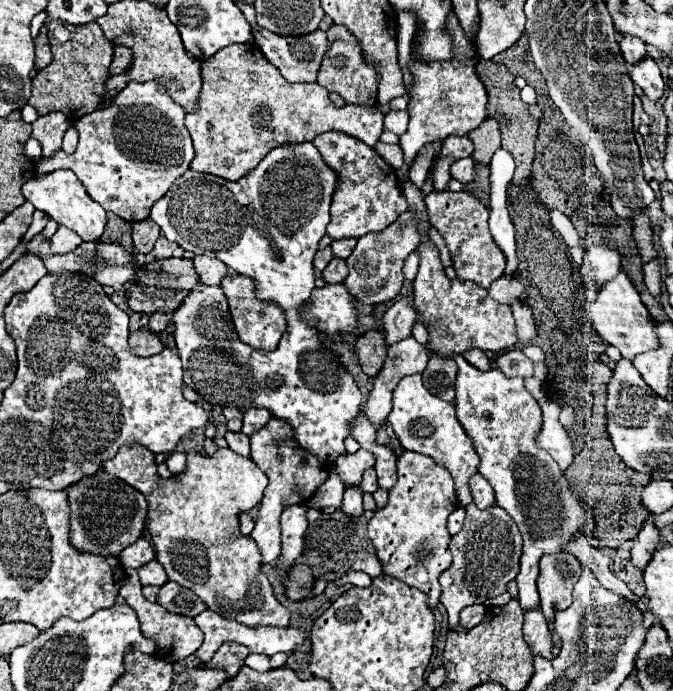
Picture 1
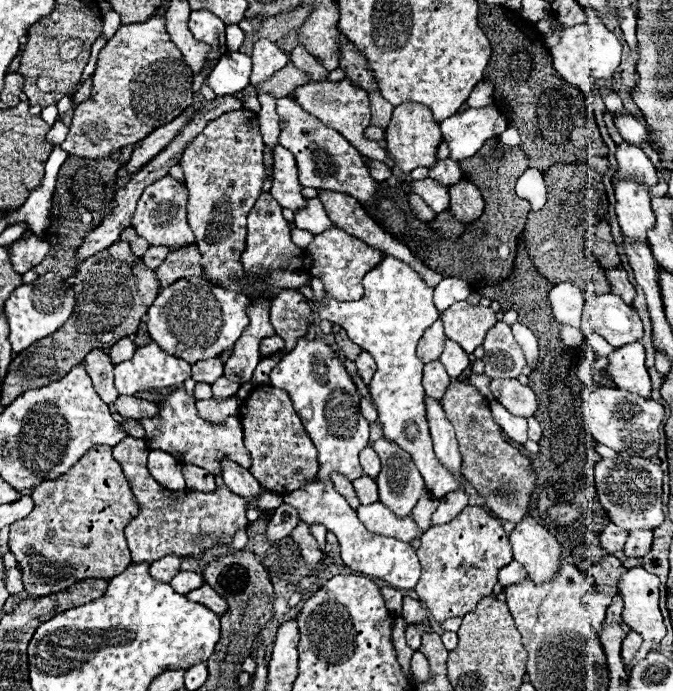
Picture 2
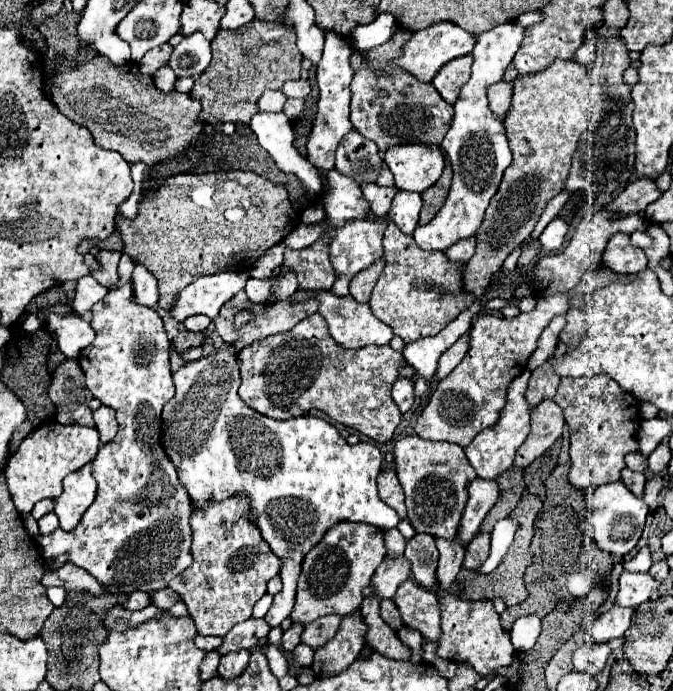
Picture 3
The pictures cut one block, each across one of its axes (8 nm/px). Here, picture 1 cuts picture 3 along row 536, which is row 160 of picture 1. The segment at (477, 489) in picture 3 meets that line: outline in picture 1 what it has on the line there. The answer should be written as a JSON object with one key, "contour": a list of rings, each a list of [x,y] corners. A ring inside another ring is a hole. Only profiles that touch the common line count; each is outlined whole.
{"contour":[[[472,158],[456,160],[456,162],[450,166],[450,176],[454,176],[454,180],[458,180],[458,182],[462,182],[462,184],[474,180],[474,160],[472,160]]]}

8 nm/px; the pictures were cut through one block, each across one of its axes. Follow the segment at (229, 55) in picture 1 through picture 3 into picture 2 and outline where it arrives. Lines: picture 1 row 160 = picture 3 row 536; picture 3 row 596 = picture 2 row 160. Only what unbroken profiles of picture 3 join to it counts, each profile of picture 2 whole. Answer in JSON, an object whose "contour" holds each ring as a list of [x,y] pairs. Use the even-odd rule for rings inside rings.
{"contour":[[[236,110],[236,112],[226,112],[226,114],[222,114],[220,118],[212,120],[212,122],[204,128],[204,132],[198,134],[198,136],[192,140],[192,144],[184,150],[184,156],[182,156],[182,160],[180,160],[180,166],[182,166],[182,170],[184,170],[184,184],[186,184],[186,188],[190,190],[190,198],[188,198],[188,224],[190,224],[190,228],[192,228],[194,234],[196,234],[196,244],[198,244],[200,254],[202,254],[202,260],[200,260],[202,272],[204,272],[202,276],[208,278],[208,280],[238,282],[238,284],[242,284],[242,264],[238,264],[238,260],[240,260],[240,256],[242,256],[242,248],[246,246],[246,216],[248,216],[248,212],[252,210],[252,206],[256,204],[258,194],[260,194],[260,186],[262,186],[262,182],[264,182],[262,146],[264,146],[264,144],[262,144],[262,140],[260,140],[258,116],[256,116],[254,112],[250,112],[250,110]]]}

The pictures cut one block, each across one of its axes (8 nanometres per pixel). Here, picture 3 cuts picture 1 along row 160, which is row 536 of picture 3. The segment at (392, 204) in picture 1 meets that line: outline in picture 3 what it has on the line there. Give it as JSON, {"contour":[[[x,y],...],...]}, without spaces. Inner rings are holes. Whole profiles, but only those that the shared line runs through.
{"contour":[[[340,522],[332,530],[328,530],[326,538],[310,554],[306,554],[302,562],[302,574],[296,590],[296,606],[290,614],[292,622],[308,624],[326,614],[350,616],[356,614],[362,600],[364,590],[370,586],[370,580],[384,560],[384,530],[370,524],[354,524]]]}

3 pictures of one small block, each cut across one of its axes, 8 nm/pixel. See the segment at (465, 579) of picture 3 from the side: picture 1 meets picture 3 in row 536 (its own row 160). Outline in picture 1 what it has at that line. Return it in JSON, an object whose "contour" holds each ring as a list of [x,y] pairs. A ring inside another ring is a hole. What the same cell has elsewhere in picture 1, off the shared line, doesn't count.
{"contour":[[[480,60],[476,66],[478,78],[484,82],[488,92],[488,118],[496,118],[502,132],[502,148],[508,150],[516,160],[516,172],[512,178],[514,186],[520,186],[528,176],[534,160],[534,142],[536,142],[536,130],[538,120],[528,112],[528,106],[520,100],[520,90],[514,86],[514,74],[510,74],[502,64],[494,64],[490,60]]]}

